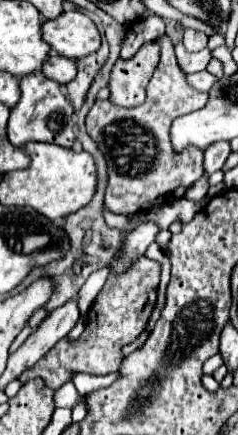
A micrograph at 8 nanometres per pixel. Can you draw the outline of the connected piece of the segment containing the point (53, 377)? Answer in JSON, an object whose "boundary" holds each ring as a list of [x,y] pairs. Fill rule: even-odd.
{"boundary":[[[139,256],[125,272],[109,274],[103,290],[99,292],[97,300],[93,302],[87,318],[87,328],[79,340],[67,340],[55,344],[33,368],[25,370],[19,380],[27,382],[31,378],[43,378],[43,382],[57,390],[65,382],[71,382],[73,374],[111,374],[117,372],[123,360],[121,348],[135,342],[141,332],[147,328],[149,316],[153,312],[153,304],[157,300],[157,284],[159,284],[161,266],[153,264],[147,256]]]}

